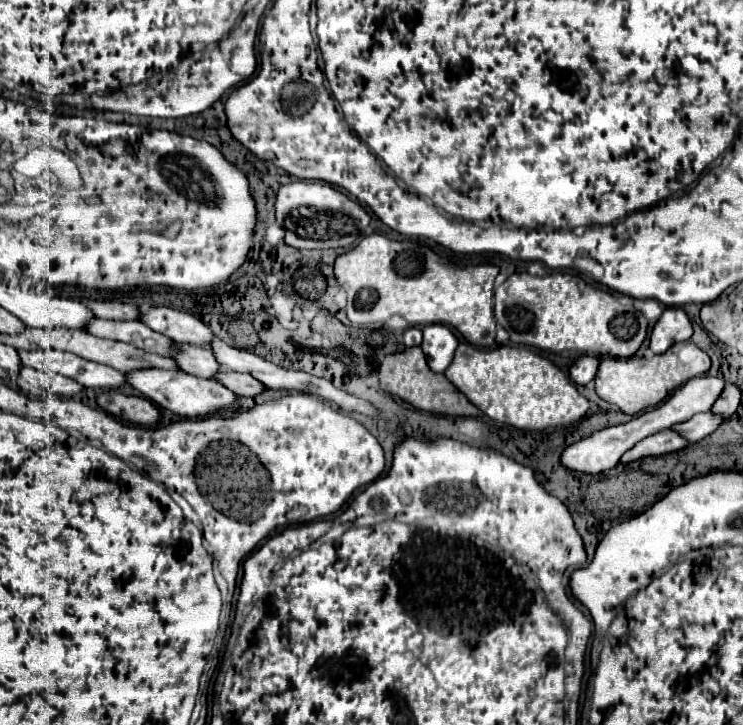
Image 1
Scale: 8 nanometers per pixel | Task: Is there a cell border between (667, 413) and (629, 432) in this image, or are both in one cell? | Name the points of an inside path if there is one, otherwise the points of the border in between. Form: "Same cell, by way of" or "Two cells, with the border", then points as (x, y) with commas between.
Same cell, by way of (648, 426)

